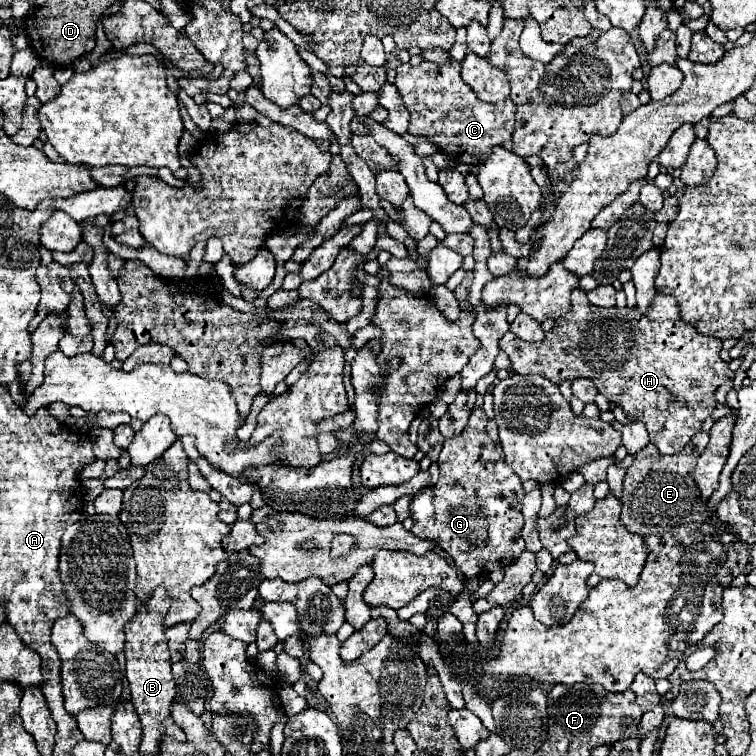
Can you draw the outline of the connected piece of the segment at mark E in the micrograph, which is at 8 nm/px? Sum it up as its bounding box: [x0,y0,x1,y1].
[622,433,716,537]

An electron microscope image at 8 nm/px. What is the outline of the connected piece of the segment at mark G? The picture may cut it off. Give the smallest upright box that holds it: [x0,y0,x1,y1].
[410,409,526,579]

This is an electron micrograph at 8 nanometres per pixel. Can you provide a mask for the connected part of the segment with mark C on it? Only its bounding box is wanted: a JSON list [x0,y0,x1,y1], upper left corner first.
[394,59,516,165]

